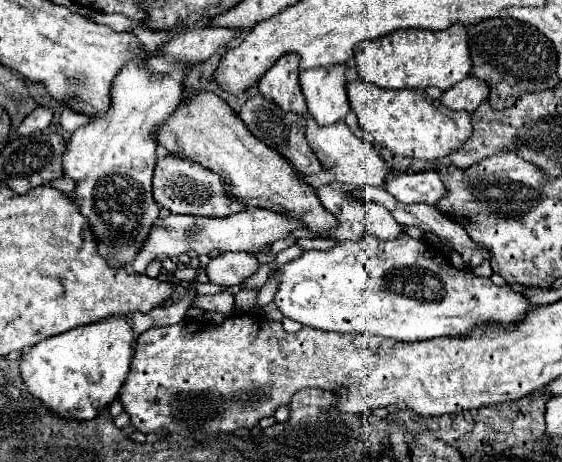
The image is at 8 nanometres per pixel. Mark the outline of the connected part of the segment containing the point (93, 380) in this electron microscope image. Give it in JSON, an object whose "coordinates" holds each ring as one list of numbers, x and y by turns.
{"coordinates":[[109,316,105,320,97,320,93,324,85,324,81,328,63,332,61,336,43,340,41,344,35,344,33,348,29,348,29,352,25,350,23,360,21,360,21,376,23,376,27,390,39,400,43,400,57,416,91,420,99,414,101,408,105,408,117,398,123,382,127,380,129,366,135,356,135,344,137,344,137,336,133,332,129,318]]}

